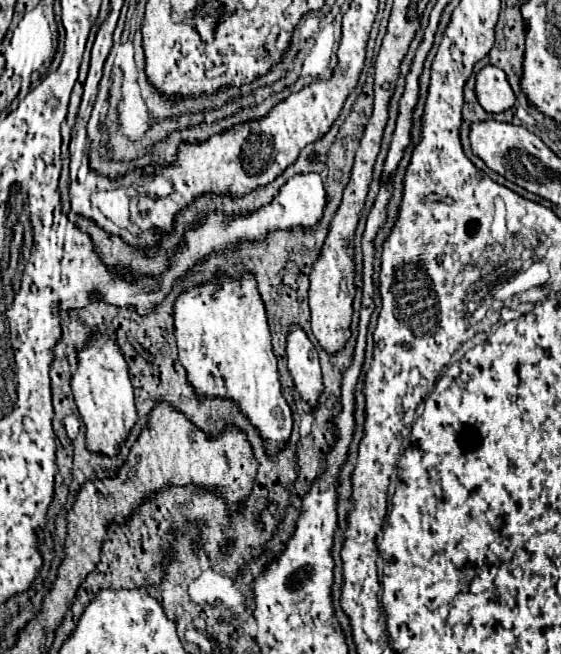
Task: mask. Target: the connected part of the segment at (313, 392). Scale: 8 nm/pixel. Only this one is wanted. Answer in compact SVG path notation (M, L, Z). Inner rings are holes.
M291 325L287 335L287 361L289 373L301 397L309 403L315 403L323 389L319 359L313 343L299 325Z

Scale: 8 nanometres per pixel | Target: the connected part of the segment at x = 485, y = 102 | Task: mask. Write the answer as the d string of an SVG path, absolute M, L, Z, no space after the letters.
M483 67L477 73L475 95L487 113L501 113L513 107L515 95L507 83L507 75L499 67Z

